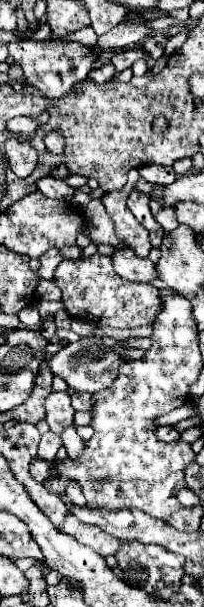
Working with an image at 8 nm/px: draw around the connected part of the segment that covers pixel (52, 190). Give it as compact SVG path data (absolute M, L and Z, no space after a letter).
M55 177L39 179L37 181L37 189L49 199L65 199L65 201L69 201L73 197L73 189L65 181L55 179Z

